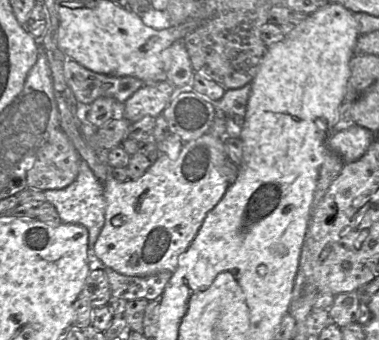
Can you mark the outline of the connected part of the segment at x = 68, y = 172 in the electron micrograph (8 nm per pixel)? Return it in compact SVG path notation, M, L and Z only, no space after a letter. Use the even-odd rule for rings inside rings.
M61 128L55 129L27 172L27 187L42 191L63 189L79 172L80 157Z

